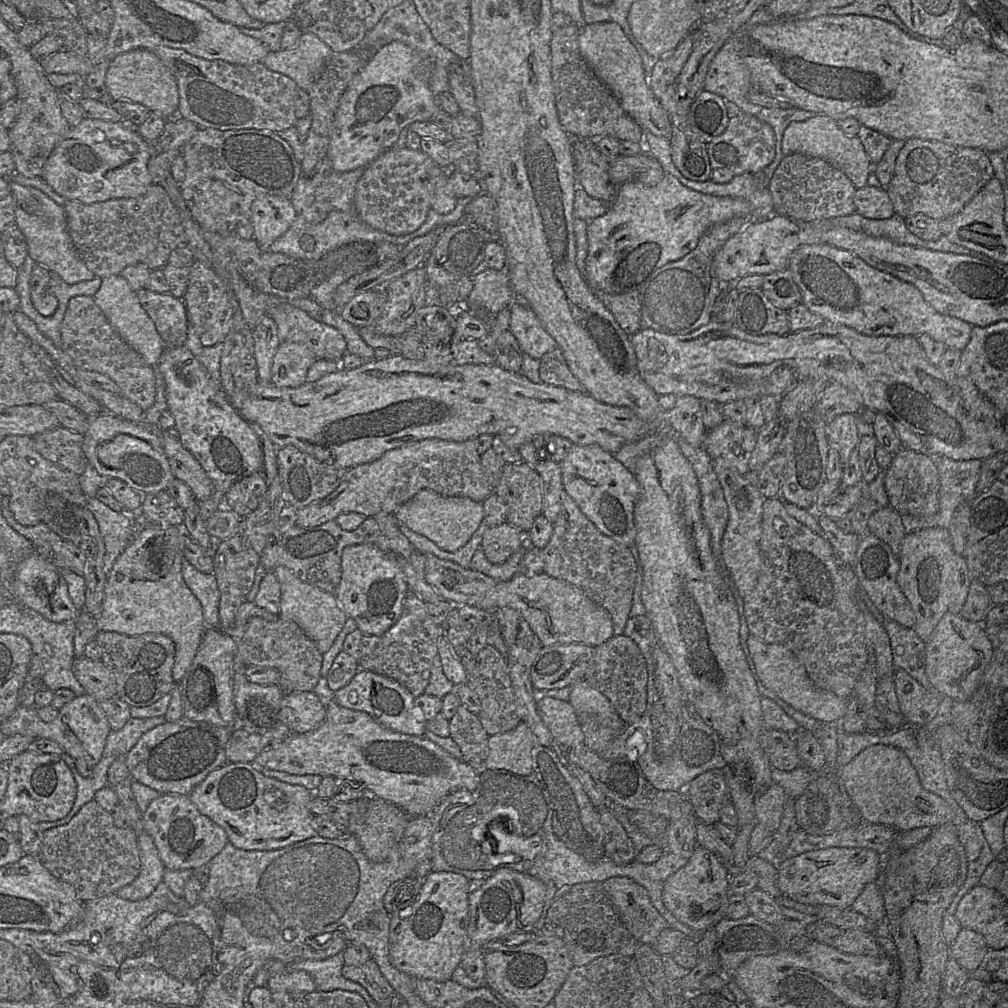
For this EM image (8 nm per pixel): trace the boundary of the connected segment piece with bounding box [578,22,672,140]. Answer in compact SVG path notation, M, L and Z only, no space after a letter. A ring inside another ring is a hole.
M615 22L586 24L580 30L578 45L581 56L596 77L610 89L624 111L643 131L669 140L672 133L670 119L649 86L648 73L643 67L639 52L630 43L622 28Z

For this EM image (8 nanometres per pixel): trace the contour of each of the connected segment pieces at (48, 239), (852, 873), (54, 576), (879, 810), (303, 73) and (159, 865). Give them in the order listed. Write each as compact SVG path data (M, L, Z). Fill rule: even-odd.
M10 181L9 186L16 198L14 223L25 236L28 255L37 264L57 273L67 284L94 279L95 274L86 267L73 245L67 229L64 207L37 188Z
M831 847L802 853L778 868L777 886L783 895L810 905L851 908L863 888L881 875L885 856L868 848Z
M36 553L26 557L18 565L14 575L14 588L18 599L25 606L51 622L75 621L79 615L69 596L61 571Z
M875 744L867 747L849 763L838 768L838 777L864 821L886 825L901 832L925 826L937 827L945 823L952 823L954 820L954 813L947 802L922 787L917 772L907 756L893 746Z
M302 33L294 47L269 51L262 63L270 70L288 76L308 92L332 53L331 48L316 35Z
M145 830L138 836L138 849L141 860L138 876L116 892L125 900L138 901L150 896L163 881L166 871L153 838Z

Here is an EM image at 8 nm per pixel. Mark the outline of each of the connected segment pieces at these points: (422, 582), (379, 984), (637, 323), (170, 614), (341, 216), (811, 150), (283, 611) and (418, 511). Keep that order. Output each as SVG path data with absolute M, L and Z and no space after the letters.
M413 551L412 555L400 560L410 593L417 595L425 603L438 603L443 598L432 588L425 578L425 555Z
M372 959L363 965L345 965L342 975L364 987L378 1007L390 1006L390 1002L393 1001L395 991Z
M600 291L594 292L626 334L632 336L642 329L640 291L617 295Z
M145 523L107 575L101 612L95 618L101 632L113 631L128 636L160 633L171 638L175 644L172 677L176 684L190 667L207 630L202 606L185 584L181 572L188 538L182 524Z
M329 156L324 158L312 176L301 176L292 194L291 201L296 211L295 221L285 234L264 249L302 260L317 260L338 247L355 242L387 242L404 246L435 228L458 224L466 205L473 200L472 197L457 199L454 210L445 215L431 208L425 222L416 231L400 236L391 235L370 227L358 217L355 207L356 185L365 170L366 167L360 167L349 172L338 172L333 168Z
M815 115L805 121L790 123L783 133L781 151L783 156L801 154L825 160L844 173L856 189L867 185L868 175L873 168L857 135L846 135L840 129L837 121L825 115Z
M277 566L272 573L281 586L279 618L295 622L315 642L319 652L326 653L342 630L348 616L335 595L301 581L285 566Z
M423 489L394 513L398 522L411 531L429 539L446 552L457 552L473 536L483 521L481 503L466 497L446 497L430 489Z

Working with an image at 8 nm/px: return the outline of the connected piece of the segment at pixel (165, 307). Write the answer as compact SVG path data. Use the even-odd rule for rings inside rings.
M146 288L135 292L141 306L153 321L165 349L184 346L188 320L182 300L171 293L156 293Z

